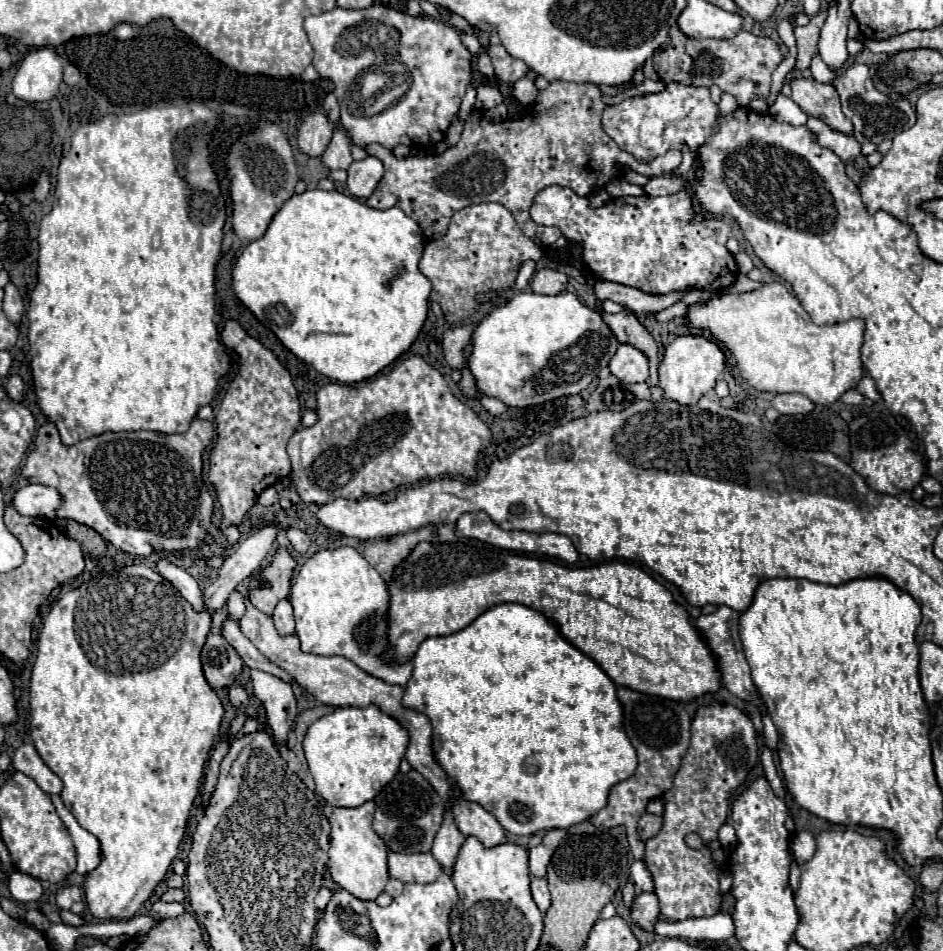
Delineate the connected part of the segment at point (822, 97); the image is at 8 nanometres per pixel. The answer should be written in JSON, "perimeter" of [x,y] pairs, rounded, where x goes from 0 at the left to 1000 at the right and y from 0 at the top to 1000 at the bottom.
{"perimeter":[[[844,81],[840,85],[840,106],[848,110],[848,115],[857,121],[874,121],[876,129],[887,138],[906,138],[906,131],[901,131],[901,125],[897,125],[897,121],[891,115],[891,102],[884,89],[867,87],[861,81]]]}

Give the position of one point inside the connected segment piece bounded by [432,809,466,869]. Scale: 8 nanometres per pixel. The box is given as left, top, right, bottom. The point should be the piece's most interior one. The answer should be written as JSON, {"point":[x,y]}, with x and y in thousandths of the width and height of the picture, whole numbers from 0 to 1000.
{"point":[474,886]}

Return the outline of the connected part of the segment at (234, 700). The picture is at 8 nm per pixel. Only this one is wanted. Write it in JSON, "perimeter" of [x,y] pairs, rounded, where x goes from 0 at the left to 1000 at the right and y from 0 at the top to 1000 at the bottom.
{"perimeter":[[[248,718],[248,720],[244,722],[244,739],[246,739],[248,743],[261,743],[261,737],[263,737],[263,731],[261,731],[259,722]]]}

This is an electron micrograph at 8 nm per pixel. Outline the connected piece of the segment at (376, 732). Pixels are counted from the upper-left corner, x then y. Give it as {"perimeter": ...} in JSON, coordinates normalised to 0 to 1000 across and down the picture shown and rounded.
{"perimeter":[[[397,741],[388,746],[363,743],[333,758],[322,773],[320,783],[322,783],[322,794],[327,800],[329,815],[333,817],[333,823],[335,823],[335,834],[348,846],[354,846],[354,849],[382,849],[388,842],[397,840],[401,832],[422,813],[424,798],[428,796],[428,790],[433,783],[433,771],[424,764],[422,758],[418,758]]]}

